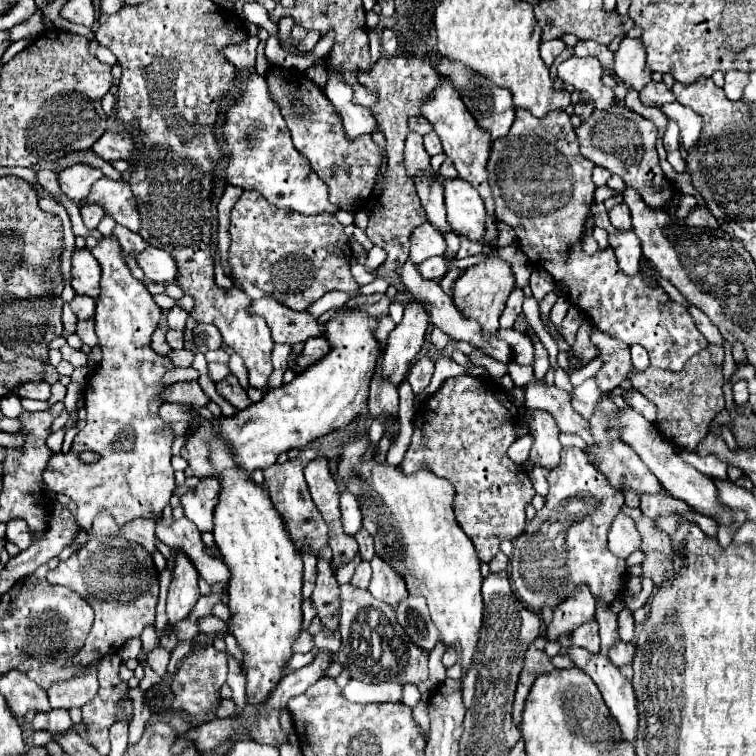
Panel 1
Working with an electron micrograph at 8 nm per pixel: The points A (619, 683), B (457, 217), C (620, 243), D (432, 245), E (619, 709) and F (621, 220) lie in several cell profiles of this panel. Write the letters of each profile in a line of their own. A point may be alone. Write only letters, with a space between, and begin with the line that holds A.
A E
B
C
D
F

